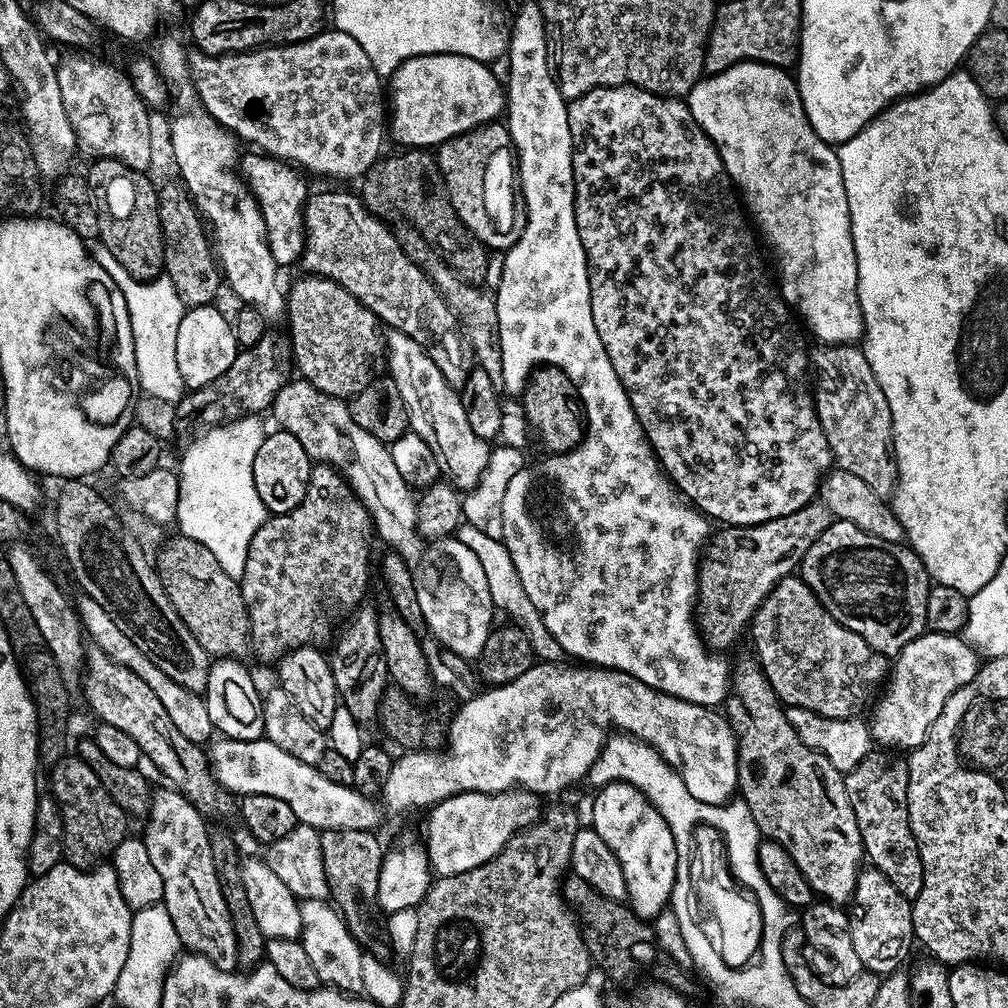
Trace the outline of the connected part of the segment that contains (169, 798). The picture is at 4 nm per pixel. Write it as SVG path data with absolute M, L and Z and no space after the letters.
M171 786L157 787L152 793L152 805L148 808L146 823L142 839L146 851L150 854L150 862L158 869L158 875L162 877L162 890L164 891L164 904L169 911L170 919L177 930L181 945L189 953L210 958L214 966L218 966L227 972L237 967L236 939L234 938L234 926L230 926L230 914L226 910L226 898L222 898L222 890L218 882L218 874L214 870L214 858L210 854L210 831L206 823L204 813L199 812L182 793L177 792Z

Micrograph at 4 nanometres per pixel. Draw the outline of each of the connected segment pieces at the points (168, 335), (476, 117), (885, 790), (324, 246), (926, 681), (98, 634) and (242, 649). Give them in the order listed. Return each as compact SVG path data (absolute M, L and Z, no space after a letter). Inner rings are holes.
M95 243L92 248L95 260L122 290L126 298L127 312L130 314L131 332L135 340L135 366L138 370L139 389L147 396L161 398L162 401L177 403L184 396L186 389L182 382L177 364L178 326L186 311L184 303L178 298L174 284L166 274L161 274L153 280L136 280L104 244Z
M435 52L429 56L415 56L404 60L396 67L390 77L392 83L392 100L390 96L390 136L397 140L397 145L404 148L427 148L446 143L471 128L480 124L491 124L496 116L505 111L506 88L491 72L489 65L482 60L475 60L462 54Z
M873 750L854 766L854 770L847 772L844 785L850 806L854 806L854 818L858 822L867 863L886 874L898 894L907 900L916 900L922 890L924 867L908 817L907 759L888 750Z
M313 191L304 203L303 271L338 282L338 286L342 286L347 292L354 294L354 298L361 300L374 313L381 325L414 338L414 342L418 342L418 346L422 346L427 352L434 366L442 370L451 388L463 388L470 368L469 365L464 365L466 344L462 339L456 315L436 289L436 283L402 250L402 246L396 240L395 231L391 227L387 228L384 225L385 221L373 214L355 191L352 192Z
M927 631L907 643L893 661L886 682L886 696L881 695L875 701L876 709L875 704L871 709L873 741L892 750L917 748L928 736L930 726L937 720L950 694L973 680L979 662L979 653L959 635Z
M81 595L79 599L80 601L75 601L74 608L79 613L87 639L95 647L101 648L110 658L114 658L114 662L126 666L126 670L134 670L134 674L138 674L138 678L142 678L142 682L146 682L146 686L154 690L159 711L164 712L170 718L170 722L174 722L175 728L185 738L190 738L190 742L201 746L207 745L213 739L214 729L204 696L198 692L191 692L186 686L174 682L174 678L166 678L166 674L162 674L162 670L158 670L158 666L154 666L154 662L150 662L150 658L146 658L146 654L142 654L142 650L138 650L138 646L134 646L134 642L126 638L126 634L122 634L122 630L118 630L114 618L110 618L110 614L106 614L106 610L102 610L102 606L94 602L94 598Z
M179 534L173 536L173 540L165 539L159 549L161 552L160 564L158 560L158 575L178 618L182 618L186 630L190 630L190 634L198 638L198 646L202 646L202 650L206 650L209 657L244 660L247 652L253 651L254 645L250 618L238 581L230 578L230 574L226 574L226 570L218 566L218 558L214 558L214 554L206 550L206 546L194 542L189 536Z

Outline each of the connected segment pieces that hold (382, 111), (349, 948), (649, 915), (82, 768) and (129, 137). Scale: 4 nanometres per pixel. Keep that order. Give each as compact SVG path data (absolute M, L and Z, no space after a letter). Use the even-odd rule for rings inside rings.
M322 30L318 35L311 36L309 40L299 40L297 44L277 44L253 48L251 52L231 52L229 56L207 56L204 52L196 50L189 55L188 71L192 86L196 89L196 97L199 98L204 109L223 128L235 134L241 141L249 140L252 143L249 145L263 150L269 156L275 156L278 160L291 162L301 169L309 168L310 171L318 172L322 176L337 176L340 180L348 180L351 176L363 177L368 167L382 155L380 143L383 142L384 136L386 140L386 100L385 97L384 100L380 97L382 77L374 70L370 58L366 58L366 50L362 50L362 46L358 46L358 42L350 38L350 34L335 30Z
M327 899L300 901L300 913L302 930L298 939L304 945L314 970L318 970L321 985L339 988L345 994L363 993L362 962L365 953L344 923L343 916Z
M619 780L613 784L607 784L605 788L595 793L596 801L592 804L592 820L590 826L614 850L618 862L622 866L622 874L626 878L626 890L628 891L627 903L646 921L655 920L658 913L669 907L676 881L676 847L674 846L674 834L670 834L670 826L662 814L658 814L655 806L648 801L634 786Z
M66 754L51 765L52 788L50 795L62 809L64 817L64 846L67 855L71 857L77 868L85 870L111 857L119 844L129 835L128 823L130 817L123 812L106 794L102 782L98 782L98 774L86 766L86 762L75 754ZM73 856L73 857L72 857Z
M72 54L69 60L60 60L56 73L58 86L62 86L62 106L70 118L70 126L76 135L77 145L85 148L96 158L117 160L142 173L149 171L152 164L152 124L148 121L150 109L134 90L132 78L123 67L115 68L104 60L91 60L88 54Z

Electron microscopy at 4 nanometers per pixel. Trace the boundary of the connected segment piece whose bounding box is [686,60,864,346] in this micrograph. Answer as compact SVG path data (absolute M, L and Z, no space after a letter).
M745 60L742 64L730 66L725 72L705 75L688 91L686 103L694 122L698 122L700 129L708 135L712 140L712 145L718 150L724 163L724 169L728 171L728 179L738 189L758 232L758 227L760 227L761 233L759 232L759 235L761 237L764 235L768 239L769 246L776 251L776 260L780 263L778 291L783 296L784 303L799 317L802 324L802 319L804 319L805 325L803 324L803 327L805 329L808 327L820 339L817 341L821 345L856 344L864 334L864 319L862 318L862 306L858 302L858 262L854 254L854 242L850 230L850 206L846 202L846 186L842 182L842 166L836 157L836 148L822 138L818 138L814 126L810 126L795 79L785 69L775 68L772 64L757 64L755 60Z

